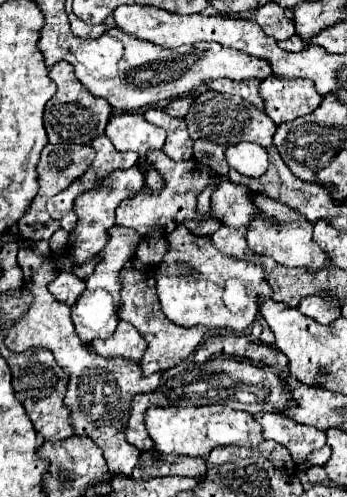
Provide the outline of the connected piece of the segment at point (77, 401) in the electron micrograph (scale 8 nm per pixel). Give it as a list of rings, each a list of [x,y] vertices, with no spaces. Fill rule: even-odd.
[[[23,246],[19,250],[19,256],[17,256],[17,262],[25,274],[25,288],[29,288],[31,296],[33,296],[33,304],[29,306],[27,314],[23,314],[15,326],[11,328],[11,332],[7,334],[5,338],[5,346],[9,346],[13,352],[23,352],[25,348],[33,348],[33,346],[41,346],[41,348],[47,348],[53,352],[57,364],[69,372],[69,382],[67,382],[67,394],[65,394],[65,406],[69,408],[71,412],[71,428],[77,436],[85,434],[89,436],[101,450],[103,450],[103,456],[107,460],[107,468],[111,474],[125,474],[125,476],[131,476],[133,468],[137,466],[137,458],[139,458],[139,450],[135,446],[131,446],[127,440],[125,440],[125,430],[127,430],[127,420],[129,420],[129,414],[131,414],[131,400],[135,394],[145,394],[145,392],[153,392],[157,386],[159,386],[159,378],[161,374],[153,374],[153,376],[141,376],[141,368],[137,362],[129,362],[129,360],[121,360],[121,358],[101,358],[97,356],[89,346],[85,346],[79,338],[77,338],[77,332],[75,332],[75,326],[73,326],[73,320],[71,320],[71,306],[67,304],[61,304],[57,302],[49,290],[47,290],[47,284],[57,276],[57,268],[53,264],[49,264],[49,258],[43,258],[39,254],[35,254],[31,250],[31,246]]]

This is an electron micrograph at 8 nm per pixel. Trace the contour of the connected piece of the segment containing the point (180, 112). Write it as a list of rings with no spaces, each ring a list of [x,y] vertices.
[[[193,96],[177,98],[177,100],[171,100],[171,102],[165,106],[165,110],[167,110],[171,116],[175,116],[175,118],[183,118],[183,116],[187,114],[187,108],[189,108],[191,102],[193,102]]]

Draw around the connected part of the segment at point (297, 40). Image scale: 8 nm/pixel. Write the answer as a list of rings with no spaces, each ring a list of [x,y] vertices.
[[[293,34],[289,40],[279,42],[279,46],[281,46],[283,50],[287,50],[287,52],[299,52],[299,50],[305,48],[305,42],[301,40],[301,36],[295,36],[295,34]]]

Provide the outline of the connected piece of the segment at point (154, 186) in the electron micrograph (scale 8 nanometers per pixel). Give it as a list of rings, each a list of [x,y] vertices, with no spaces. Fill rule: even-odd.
[[[149,166],[149,170],[145,172],[145,190],[147,190],[147,192],[161,190],[161,184],[165,184],[165,182],[161,180],[161,174]]]

